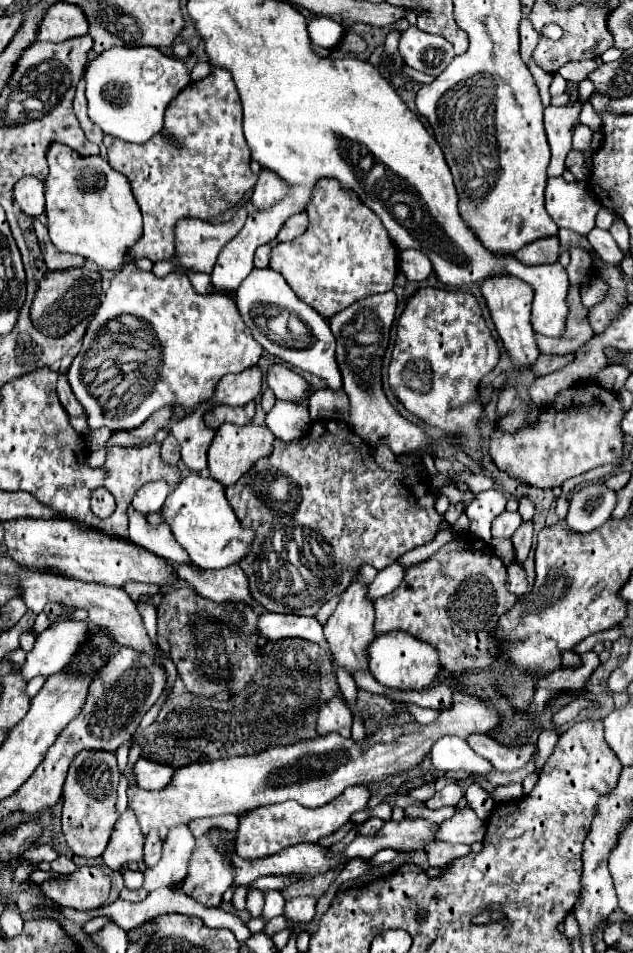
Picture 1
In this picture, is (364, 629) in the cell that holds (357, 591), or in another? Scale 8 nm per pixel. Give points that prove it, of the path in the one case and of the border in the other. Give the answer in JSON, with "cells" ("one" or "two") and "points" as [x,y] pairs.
{"cells":"one","points":[[356,612]]}

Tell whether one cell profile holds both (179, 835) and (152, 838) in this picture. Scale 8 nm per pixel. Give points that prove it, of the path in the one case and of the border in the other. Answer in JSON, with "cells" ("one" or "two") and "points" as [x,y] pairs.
{"cells":"two","points":[[146,867],[155,866],[159,862],[159,857],[161,855],[161,851],[163,848],[163,842]]}

